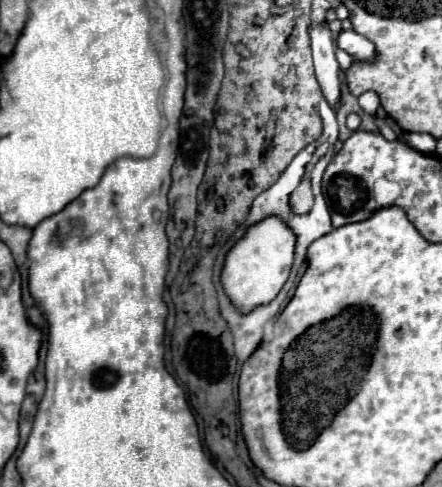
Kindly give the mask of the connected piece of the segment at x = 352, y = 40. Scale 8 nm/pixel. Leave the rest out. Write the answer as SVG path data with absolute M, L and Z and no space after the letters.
M342 30L340 32L338 48L346 50L356 62L374 62L378 58L376 46L368 38L356 34L354 30Z

